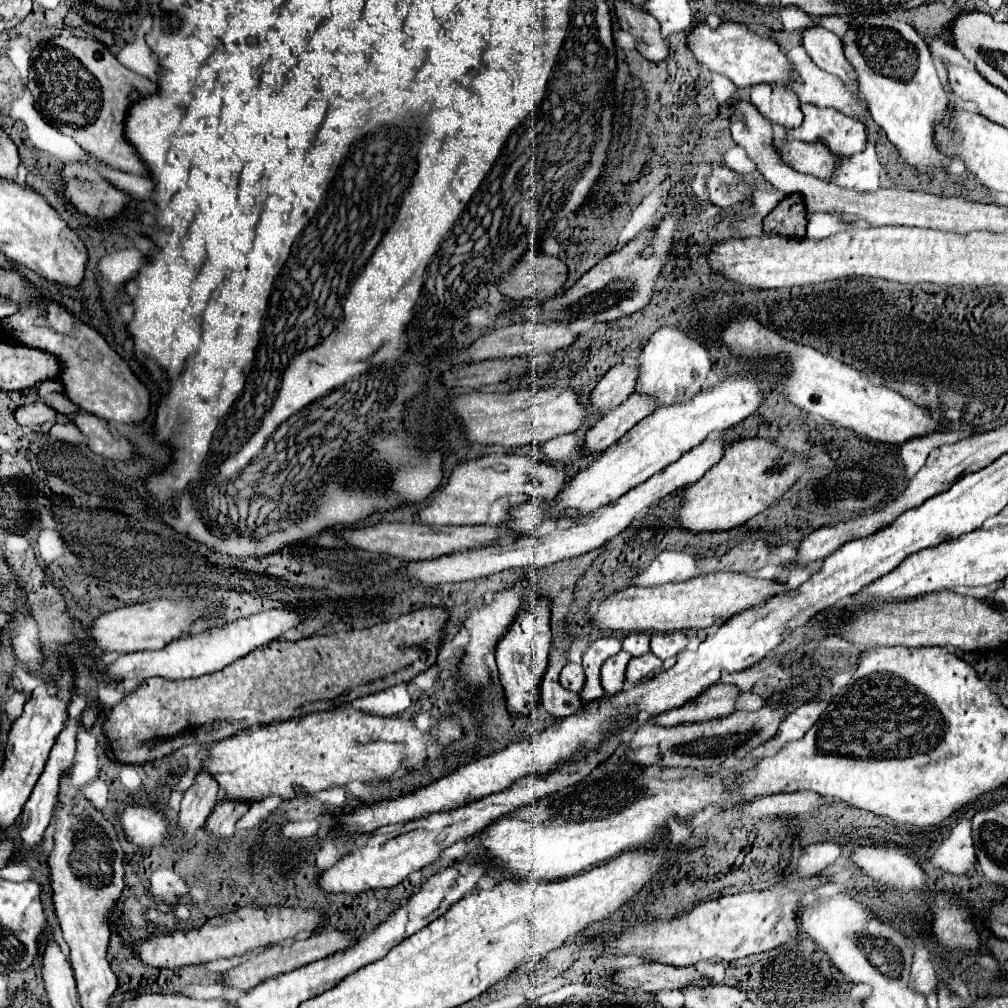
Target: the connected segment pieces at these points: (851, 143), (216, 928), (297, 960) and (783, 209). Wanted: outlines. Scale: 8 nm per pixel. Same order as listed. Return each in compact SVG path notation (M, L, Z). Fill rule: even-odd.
M801 104L803 122L799 128L785 128L787 140L817 142L821 140L839 156L851 156L865 150L865 126L863 122L845 116L835 108L819 108L813 104Z
M241 908L235 914L223 914L217 918L207 920L201 928L189 932L171 932L161 934L157 938L149 938L145 942L135 944L135 952L145 964L157 968L183 968L191 964L213 962L219 958L233 958L241 956L247 950L269 946L271 942L281 942L305 932L311 932L319 926L319 910L295 910L295 908Z
M325 930L325 932L321 932L321 934L313 934L313 936L305 938L305 940L297 940L297 942L293 942L291 946L283 946L283 948L273 946L273 948L267 948L265 952L261 952L261 954L249 958L249 960L245 960L243 964L239 964L239 966L227 970L227 972L223 974L223 978L225 978L225 984L231 986L231 988L249 990L249 988L255 988L257 984L261 984L261 982L265 982L265 980L269 980L269 978L275 978L275 976L285 974L285 972L291 972L291 970L301 968L301 966L305 966L305 964L309 964L309 962L321 960L321 958L325 958L327 954L335 954L335 952L339 952L339 950L343 950L343 948L349 948L353 942L355 942L355 938L353 938L351 934L347 934L347 932Z
M787 196L779 202L763 220L765 232L775 232L781 236L803 238L805 236L805 204L801 196Z

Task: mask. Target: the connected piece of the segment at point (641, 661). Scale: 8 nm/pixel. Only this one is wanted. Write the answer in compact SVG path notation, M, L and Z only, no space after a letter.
M645 654L645 656L637 656L631 658L627 664L627 672L625 672L625 680L627 684L637 684L641 678L649 676L655 670L661 670L663 662L659 658L655 658L655 654Z

